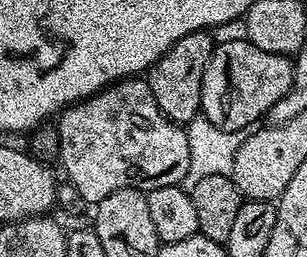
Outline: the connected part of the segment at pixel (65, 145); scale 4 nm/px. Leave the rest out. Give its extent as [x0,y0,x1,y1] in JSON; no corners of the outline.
[58,78,190,204]

